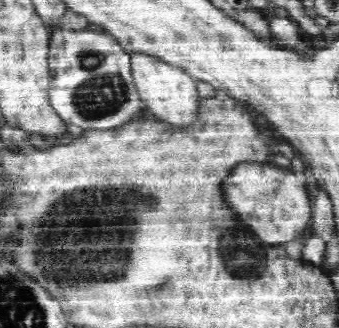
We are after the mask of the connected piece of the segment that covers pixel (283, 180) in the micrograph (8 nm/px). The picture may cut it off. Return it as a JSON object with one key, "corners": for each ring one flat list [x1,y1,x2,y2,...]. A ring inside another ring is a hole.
{"corners":[[239,164,239,168,227,176,227,184,222,186,227,206,264,243,276,246,303,237,312,217,313,204,310,204,307,188,299,183,299,178,292,172,289,174,283,168,267,164]]}

